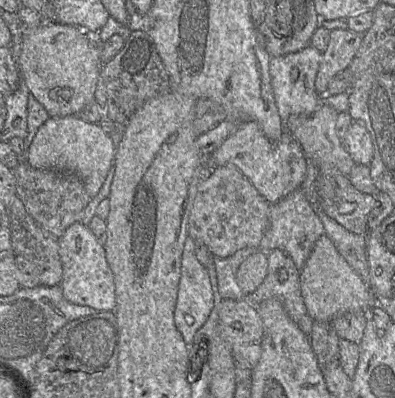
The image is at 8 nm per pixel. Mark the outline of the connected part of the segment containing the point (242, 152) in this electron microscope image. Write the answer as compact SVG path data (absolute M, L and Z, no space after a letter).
M246 120L238 123L234 132L210 155L207 164L212 167L233 165L235 166L257 189L260 195L269 203L274 204L293 191L300 188L307 171L307 158L299 144L286 132L278 141L269 140L254 120Z

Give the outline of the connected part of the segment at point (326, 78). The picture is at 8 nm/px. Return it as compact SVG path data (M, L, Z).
M348 28L330 32L329 43L322 53L315 80L315 89L319 95L324 95L330 81L348 68L360 47L363 35Z

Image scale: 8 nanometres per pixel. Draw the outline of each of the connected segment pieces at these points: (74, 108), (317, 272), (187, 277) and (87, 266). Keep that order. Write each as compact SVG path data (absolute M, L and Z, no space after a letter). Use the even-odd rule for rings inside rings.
M44 22L36 28L25 29L22 35L21 50L18 56L20 74L35 99L45 108L49 117L77 115L94 100L94 93L102 69L100 59L99 32L85 32L67 24Z
M327 235L316 241L300 270L300 289L306 309L314 321L332 322L337 316L348 312L368 314L376 304L376 297L370 286L340 255Z
M187 236L181 257L181 275L178 285L178 294L174 310L174 323L181 333L186 345L193 342L196 332L207 321L213 307L213 292L207 268L196 258L194 240Z
M75 222L58 239L62 263L60 283L63 296L73 304L88 306L96 311L114 311L116 295L113 273L107 263L104 245L100 244L87 225Z

